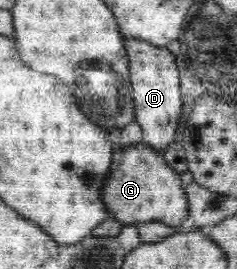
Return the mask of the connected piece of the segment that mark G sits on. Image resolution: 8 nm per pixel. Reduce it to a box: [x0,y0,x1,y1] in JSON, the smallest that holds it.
[103,144,189,226]

